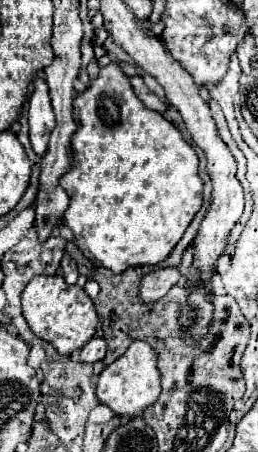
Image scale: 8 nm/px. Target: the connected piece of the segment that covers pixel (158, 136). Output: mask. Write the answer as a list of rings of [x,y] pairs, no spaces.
[[[116,61],[106,65],[84,93],[74,97],[74,119],[78,129],[70,143],[72,165],[60,177],[60,185],[70,197],[64,223],[72,229],[74,243],[90,263],[106,267],[112,273],[164,261],[202,205],[196,151],[186,143],[174,123],[142,105]]]

